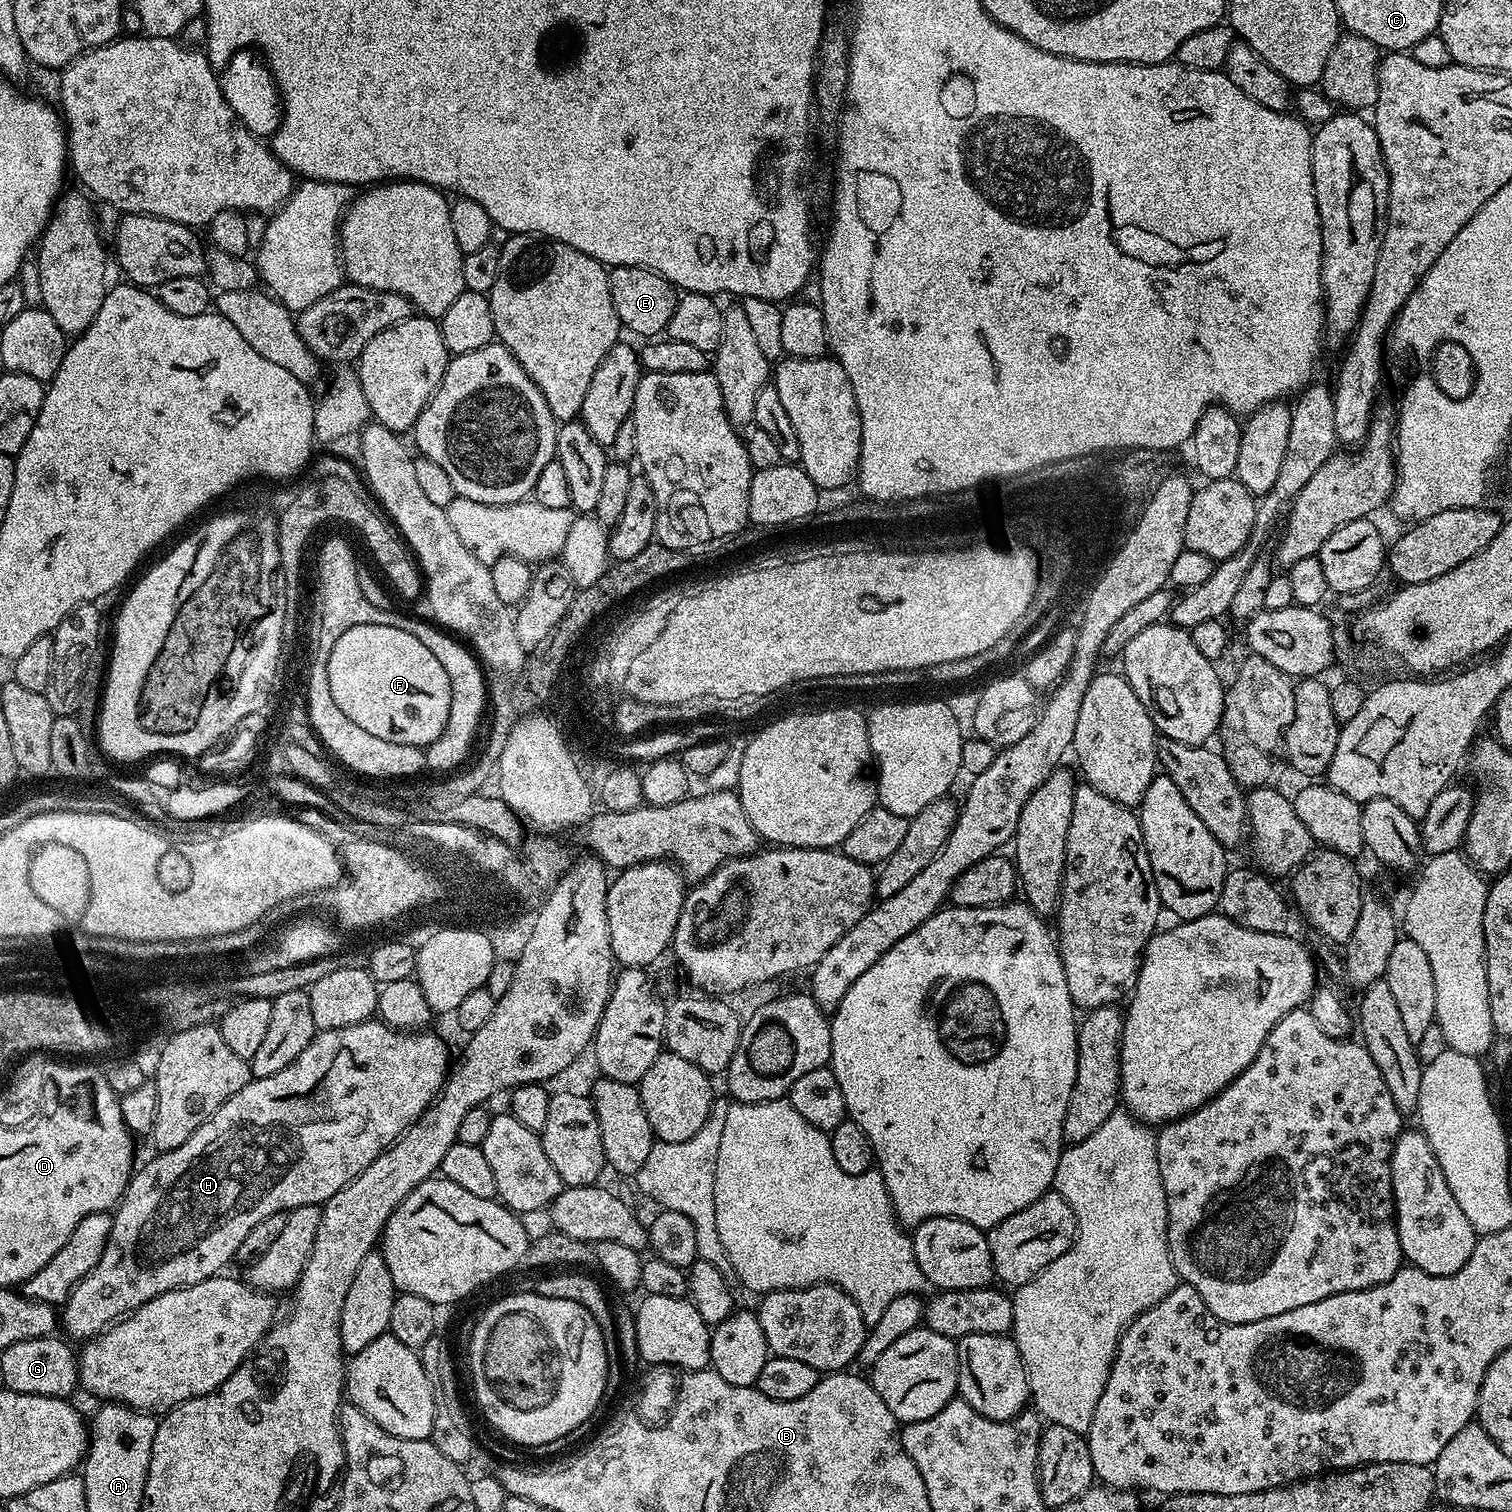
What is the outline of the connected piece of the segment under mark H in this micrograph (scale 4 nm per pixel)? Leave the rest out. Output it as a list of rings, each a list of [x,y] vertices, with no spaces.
[[[373,1018],[363,1020],[361,1024],[354,1026],[342,1026],[325,1032],[317,1031],[310,1046],[306,1046],[306,1050],[302,1050],[302,1054],[298,1054],[298,1058],[294,1058],[294,1062],[290,1062],[286,1070],[278,1070],[278,1074],[270,1074],[270,1078],[253,1078],[246,1086],[242,1086],[242,1090],[238,1090],[238,1094],[234,1094],[225,1104],[218,1106],[216,1113],[206,1122],[202,1122],[202,1126],[198,1126],[198,1130],[194,1130],[194,1134],[190,1134],[190,1138],[182,1142],[182,1146],[153,1155],[154,1158],[149,1164],[144,1164],[141,1168],[139,1165],[135,1169],[115,1209],[110,1238],[106,1242],[106,1250],[102,1250],[102,1258],[98,1258],[98,1266],[94,1266],[94,1270],[86,1274],[86,1278],[76,1283],[75,1290],[62,1305],[62,1328],[69,1332],[67,1335],[73,1341],[87,1342],[93,1336],[100,1335],[113,1322],[150,1302],[150,1298],[158,1298],[158,1294],[166,1294],[170,1290],[194,1286],[206,1278],[223,1273],[227,1269],[224,1267],[235,1261],[238,1246],[242,1246],[242,1238],[246,1238],[246,1234],[250,1234],[250,1230],[254,1230],[258,1222],[279,1212],[287,1214],[294,1208],[311,1204],[322,1206],[334,1194],[338,1194],[338,1190],[342,1190],[351,1180],[358,1178],[358,1174],[362,1174],[362,1170],[366,1170],[366,1166],[370,1166],[374,1158],[378,1158],[389,1146],[395,1144],[404,1135],[404,1131],[416,1123],[429,1104],[435,1101],[440,1089],[444,1087],[449,1071],[448,1048],[432,1030],[397,1030]]]

